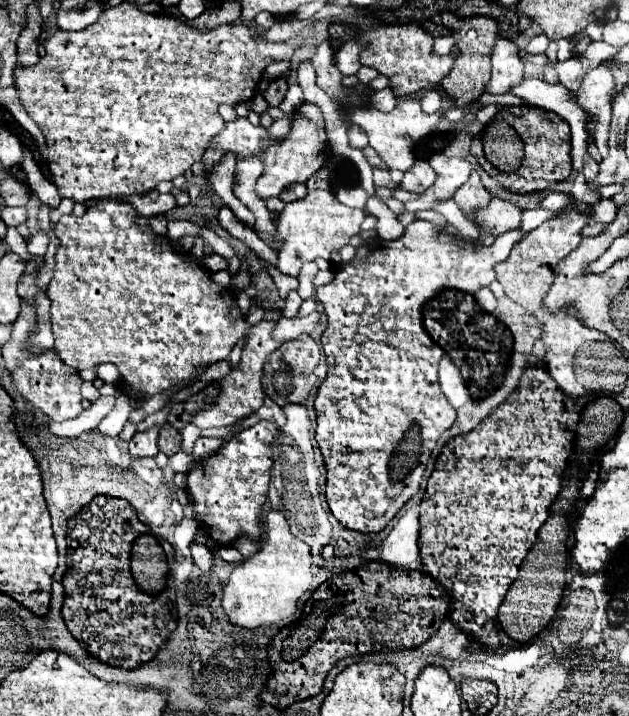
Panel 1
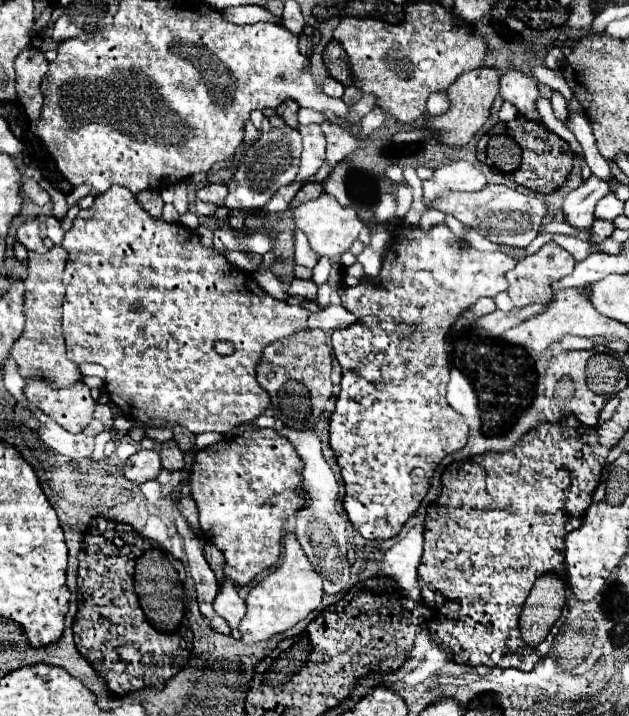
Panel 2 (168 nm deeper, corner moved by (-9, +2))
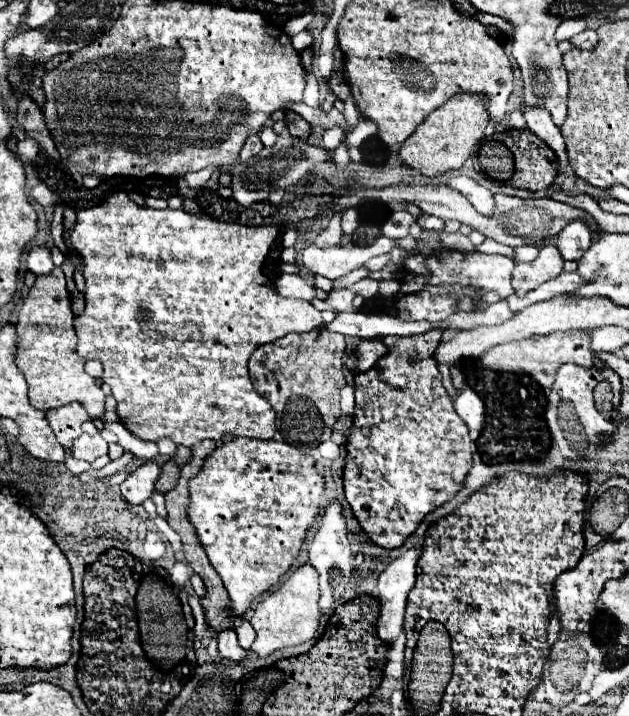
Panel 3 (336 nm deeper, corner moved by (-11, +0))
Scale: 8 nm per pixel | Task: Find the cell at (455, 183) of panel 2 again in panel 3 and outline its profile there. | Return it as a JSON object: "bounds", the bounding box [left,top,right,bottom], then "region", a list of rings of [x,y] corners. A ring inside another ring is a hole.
{"bounds":[448,175,496,217],"region":[[[454,175],[450,181],[448,181],[450,187],[454,187],[456,191],[460,191],[472,205],[478,213],[486,215],[486,217],[492,217],[496,213],[496,203],[494,203],[494,195],[482,187],[478,181],[474,181],[472,177],[468,175]]]}

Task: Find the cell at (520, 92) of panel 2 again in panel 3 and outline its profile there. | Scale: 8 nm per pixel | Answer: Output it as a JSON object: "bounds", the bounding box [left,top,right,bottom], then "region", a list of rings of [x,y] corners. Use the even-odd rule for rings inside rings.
{"bounds":[524,107,568,173],"region":[[[526,107],[524,109],[524,117],[528,123],[528,129],[540,137],[558,157],[558,171],[564,173],[566,165],[568,165],[568,157],[566,157],[566,147],[564,147],[564,137],[560,133],[560,129],[554,125],[550,113],[546,109],[534,109],[534,107]]]}

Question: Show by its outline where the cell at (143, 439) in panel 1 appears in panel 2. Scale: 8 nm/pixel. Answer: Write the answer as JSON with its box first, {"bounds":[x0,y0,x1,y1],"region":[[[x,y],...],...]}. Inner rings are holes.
{"bounds":[124,451,162,483],"region":[[[138,451],[138,455],[132,455],[124,465],[124,475],[132,483],[144,483],[148,479],[158,477],[162,465],[160,455],[156,451]]]}

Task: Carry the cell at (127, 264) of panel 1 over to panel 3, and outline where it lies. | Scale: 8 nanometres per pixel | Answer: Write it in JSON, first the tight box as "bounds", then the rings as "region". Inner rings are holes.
{"bounds":[70,193,324,447],"region":[[[114,193],[100,205],[90,207],[90,209],[80,209],[76,215],[78,219],[70,235],[70,241],[72,241],[72,247],[84,257],[84,279],[86,279],[86,295],[84,295],[86,309],[80,317],[74,319],[74,329],[80,339],[78,353],[86,359],[98,359],[104,363],[104,383],[108,383],[112,389],[112,395],[118,403],[116,413],[120,421],[126,425],[126,429],[144,441],[158,441],[162,437],[168,437],[176,445],[186,445],[186,447],[192,447],[194,443],[204,441],[204,439],[220,441],[224,435],[272,439],[276,433],[276,413],[272,405],[252,387],[252,381],[248,377],[248,367],[246,367],[248,359],[252,351],[264,343],[272,343],[288,333],[304,333],[304,331],[312,331],[324,325],[320,311],[314,309],[310,301],[280,297],[280,293],[272,289],[272,281],[264,277],[262,265],[264,265],[264,259],[268,257],[270,247],[278,239],[278,227],[274,225],[246,227],[238,223],[224,223],[218,219],[212,219],[206,213],[192,215],[192,213],[186,213],[184,209],[170,209],[170,207],[150,209],[144,205],[136,205],[124,193]]]}

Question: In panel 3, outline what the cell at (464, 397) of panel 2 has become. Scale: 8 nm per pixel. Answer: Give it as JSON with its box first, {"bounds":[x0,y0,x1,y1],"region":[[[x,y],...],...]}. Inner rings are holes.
{"bounds":[454,385,484,441],"region":[[[464,385],[462,393],[458,393],[458,397],[456,397],[454,409],[468,425],[472,441],[476,441],[482,427],[484,427],[484,403],[482,403],[482,399],[468,385]]]}

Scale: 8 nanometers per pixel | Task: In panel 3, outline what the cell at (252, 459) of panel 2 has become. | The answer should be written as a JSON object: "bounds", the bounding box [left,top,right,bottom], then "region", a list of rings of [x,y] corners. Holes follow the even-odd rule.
{"bounds":[188,437,324,617],"region":[[[238,437],[216,447],[214,453],[206,457],[200,473],[188,481],[188,493],[188,521],[228,591],[230,613],[242,617],[262,593],[280,581],[302,551],[306,533],[322,509],[324,479],[316,471],[316,461],[294,445],[276,439],[260,441]]]}

